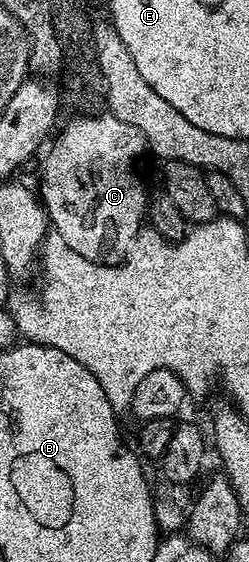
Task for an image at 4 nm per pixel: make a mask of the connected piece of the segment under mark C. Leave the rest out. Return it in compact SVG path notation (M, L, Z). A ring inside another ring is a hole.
M111 112L103 113L76 118L60 135L55 135L56 143L54 138L47 147L48 155L40 162L38 189L51 229L57 230L81 258L93 260L101 257L104 229L107 226L139 227L140 217L142 220L149 209L150 197L132 167L146 154L144 138Z

